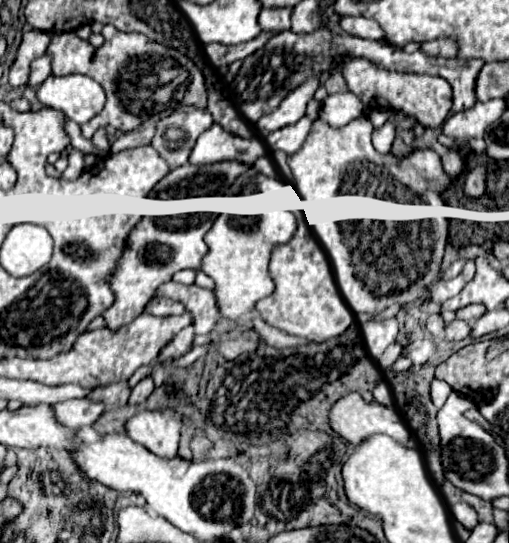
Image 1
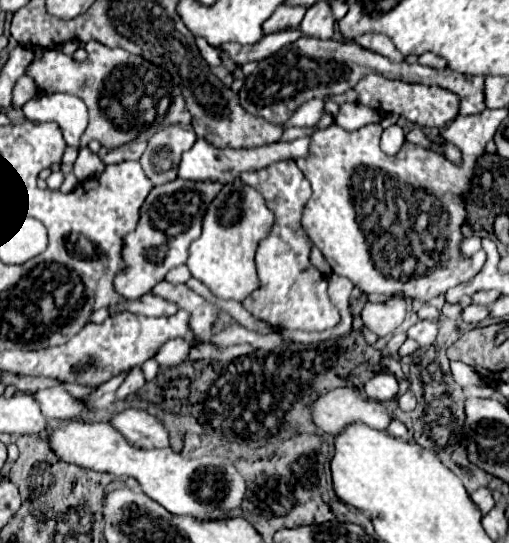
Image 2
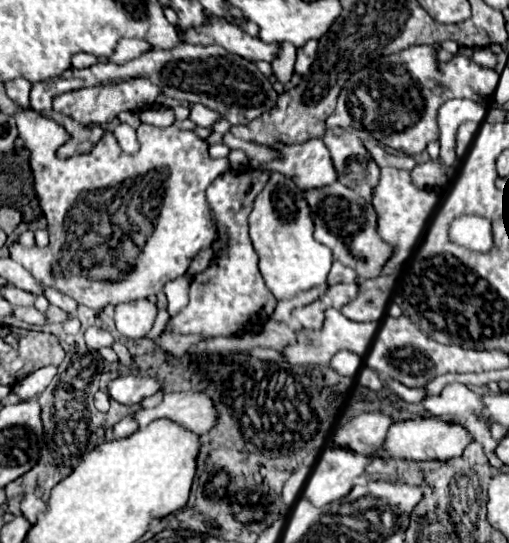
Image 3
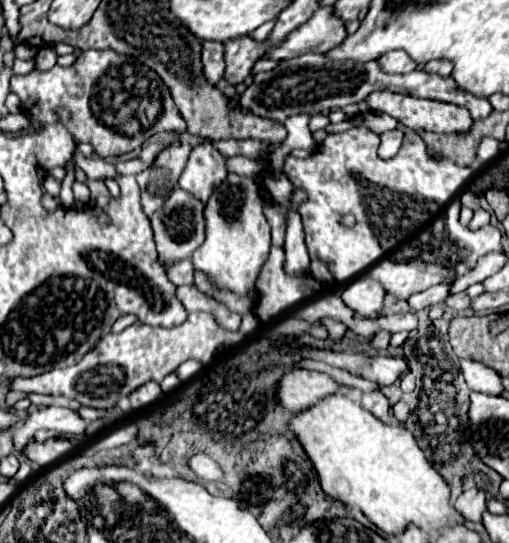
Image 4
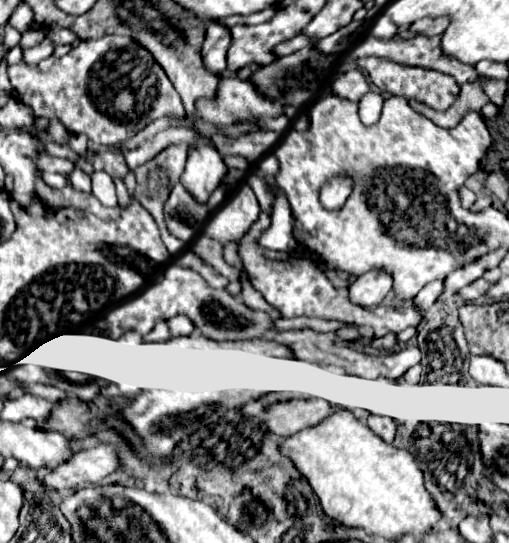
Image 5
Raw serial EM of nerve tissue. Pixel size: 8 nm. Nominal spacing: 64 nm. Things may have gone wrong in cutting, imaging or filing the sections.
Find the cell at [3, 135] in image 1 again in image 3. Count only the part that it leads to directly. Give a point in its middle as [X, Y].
[506, 161]

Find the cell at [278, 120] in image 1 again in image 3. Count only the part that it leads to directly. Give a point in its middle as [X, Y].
[203, 117]

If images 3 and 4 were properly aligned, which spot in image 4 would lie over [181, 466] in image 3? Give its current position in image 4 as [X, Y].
[329, 449]

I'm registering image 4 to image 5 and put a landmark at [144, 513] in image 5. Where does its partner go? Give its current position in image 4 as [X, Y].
[138, 490]

